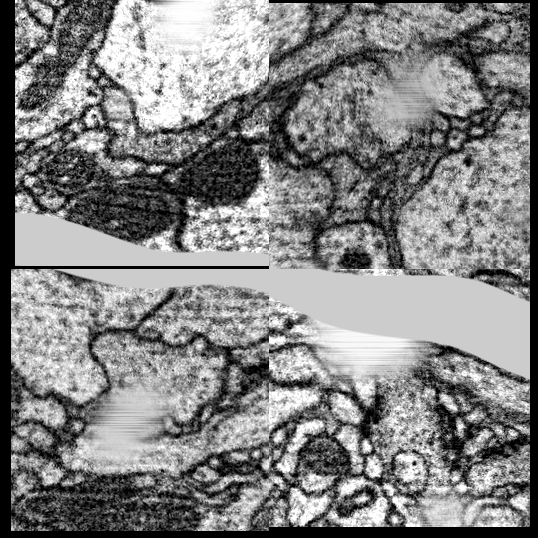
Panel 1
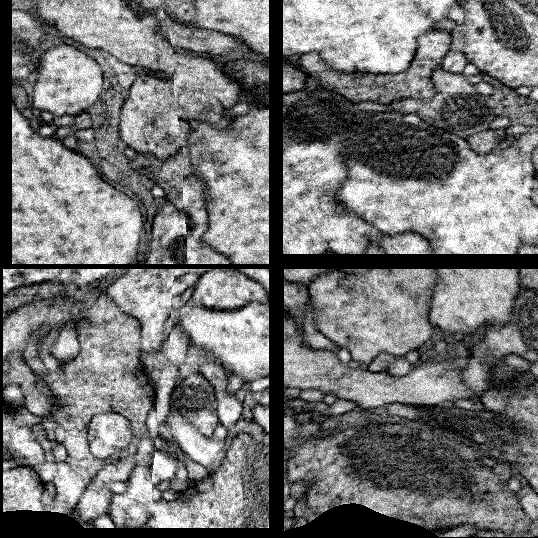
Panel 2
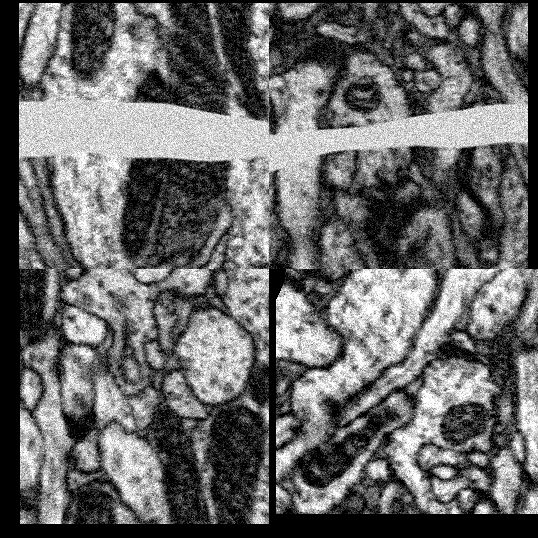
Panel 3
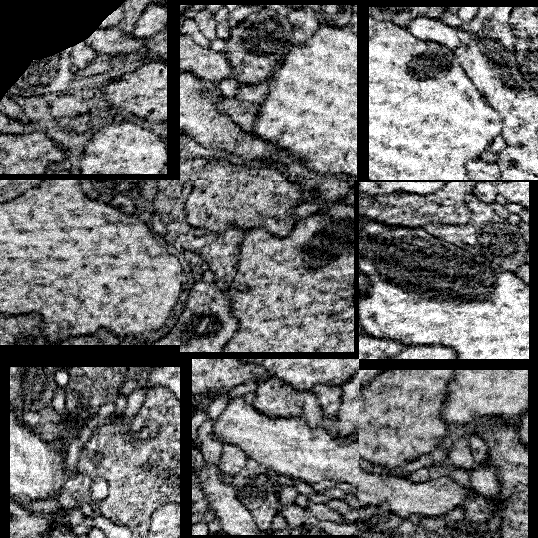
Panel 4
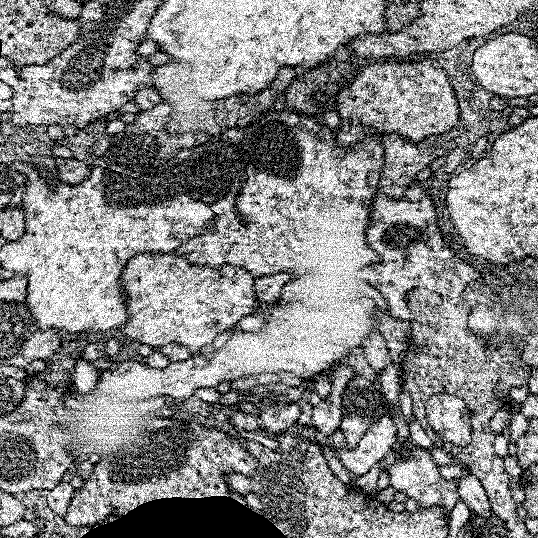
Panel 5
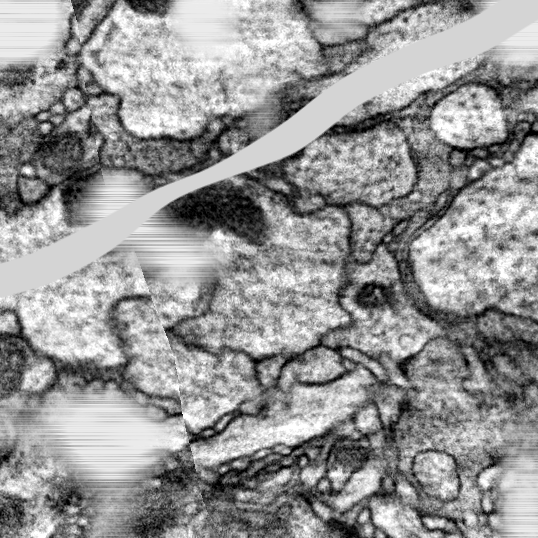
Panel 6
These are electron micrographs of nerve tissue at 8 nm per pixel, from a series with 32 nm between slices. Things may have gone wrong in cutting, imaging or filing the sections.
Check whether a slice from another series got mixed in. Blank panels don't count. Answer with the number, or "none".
3

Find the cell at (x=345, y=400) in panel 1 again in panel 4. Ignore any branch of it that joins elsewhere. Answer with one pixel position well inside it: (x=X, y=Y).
(x=234, y=460)

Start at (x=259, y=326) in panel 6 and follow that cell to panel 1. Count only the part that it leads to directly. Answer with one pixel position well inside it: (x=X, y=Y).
(x=266, y=226)

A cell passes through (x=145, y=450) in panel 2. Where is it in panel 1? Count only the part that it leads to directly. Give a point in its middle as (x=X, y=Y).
(x=373, y=468)

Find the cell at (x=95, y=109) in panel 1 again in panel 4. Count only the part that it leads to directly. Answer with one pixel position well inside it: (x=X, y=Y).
(x=485, y=193)

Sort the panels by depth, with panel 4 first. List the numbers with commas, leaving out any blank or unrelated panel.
4, 6, 5, 2, 1

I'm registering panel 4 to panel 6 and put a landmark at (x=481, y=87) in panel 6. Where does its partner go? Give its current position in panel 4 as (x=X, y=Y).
(x=110, y=128)

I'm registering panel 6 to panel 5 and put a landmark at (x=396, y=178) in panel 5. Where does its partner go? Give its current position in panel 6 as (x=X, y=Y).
(x=364, y=243)

